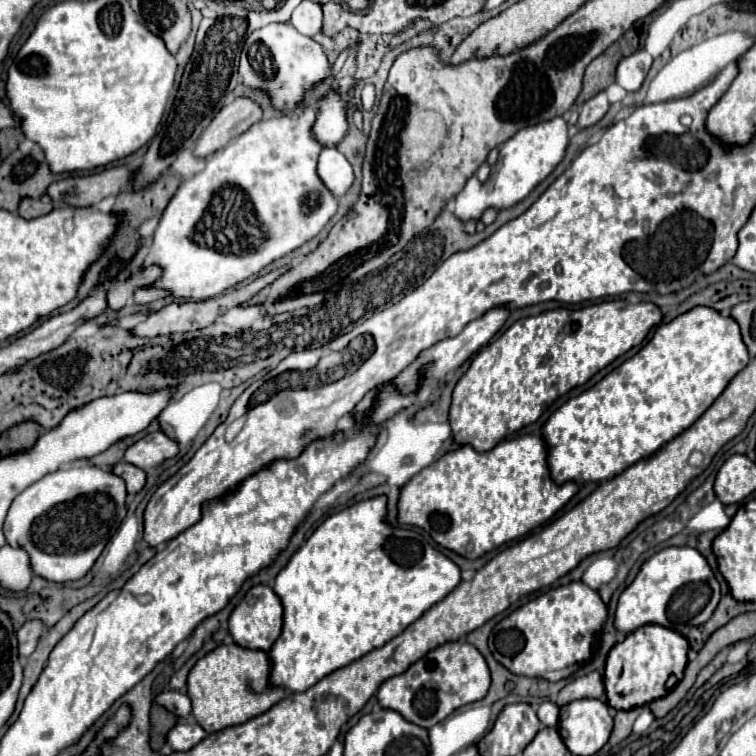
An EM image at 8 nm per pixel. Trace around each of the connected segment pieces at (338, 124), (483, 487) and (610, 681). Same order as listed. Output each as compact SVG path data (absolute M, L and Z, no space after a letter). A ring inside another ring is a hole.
M327 91L315 101L315 123L311 133L323 147L337 147L349 133L347 111L349 105L339 91Z
M523 435L519 439L505 439L487 453L479 453L471 445L447 451L401 487L397 501L397 521L401 525L425 529L437 545L451 549L461 557L479 559L503 543L519 539L533 527L549 521L575 493L575 483L555 485L551 481L547 467L547 447L543 439L535 435Z
M643 625L641 629L629 633L621 643L617 643L609 651L605 661L603 685L605 685L607 705L627 711L665 697L669 691L665 687L669 675L675 675L677 679L683 677L687 665L687 651L689 645L685 637L661 625Z

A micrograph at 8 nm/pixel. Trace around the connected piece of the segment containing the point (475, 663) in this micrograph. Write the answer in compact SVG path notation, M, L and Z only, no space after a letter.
M449 641L415 661L405 673L389 677L377 691L377 701L385 709L403 715L405 721L423 729L451 715L455 709L483 699L489 691L489 667L477 647L467 641Z

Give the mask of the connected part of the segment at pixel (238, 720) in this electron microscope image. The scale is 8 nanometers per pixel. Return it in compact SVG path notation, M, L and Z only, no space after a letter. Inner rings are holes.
M219 645L201 657L187 677L187 695L193 705L197 723L207 731L215 733L231 725L241 725L251 717L257 717L279 703L285 689L269 685L271 663L265 651L253 651L239 645Z

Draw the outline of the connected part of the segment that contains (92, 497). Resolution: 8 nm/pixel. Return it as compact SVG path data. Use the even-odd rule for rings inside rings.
M89 463L69 465L41 477L13 499L3 533L11 547L21 547L29 553L33 573L53 583L75 581L93 567L121 525L127 513L125 497L127 491L121 477Z

